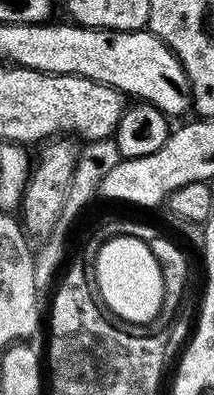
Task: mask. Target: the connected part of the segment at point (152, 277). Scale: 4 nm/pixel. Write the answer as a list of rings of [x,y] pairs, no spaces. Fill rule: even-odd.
[[[113,236],[100,246],[93,261],[100,294],[118,320],[130,326],[146,326],[163,311],[164,278],[160,274],[160,262],[147,241],[131,236]]]

